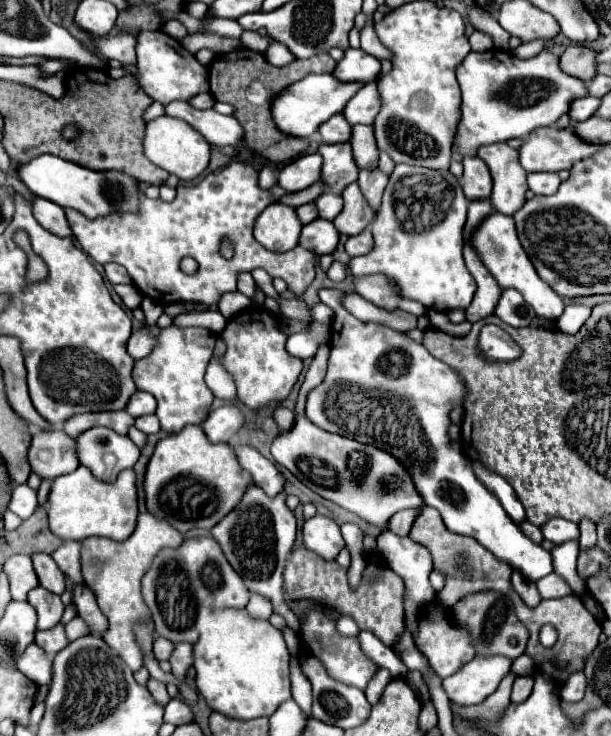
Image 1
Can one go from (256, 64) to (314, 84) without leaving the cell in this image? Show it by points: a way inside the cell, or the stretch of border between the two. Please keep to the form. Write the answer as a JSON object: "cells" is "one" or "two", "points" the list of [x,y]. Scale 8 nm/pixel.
{"cells":"two","points":[[271,111],[271,105],[275,97],[283,89],[288,88],[290,84],[302,80],[302,78],[311,73],[333,73]]}

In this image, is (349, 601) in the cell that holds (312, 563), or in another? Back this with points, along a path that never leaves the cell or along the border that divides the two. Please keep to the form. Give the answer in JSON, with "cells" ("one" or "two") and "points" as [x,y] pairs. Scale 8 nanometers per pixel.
{"cells":"one","points":[[321,575]]}

